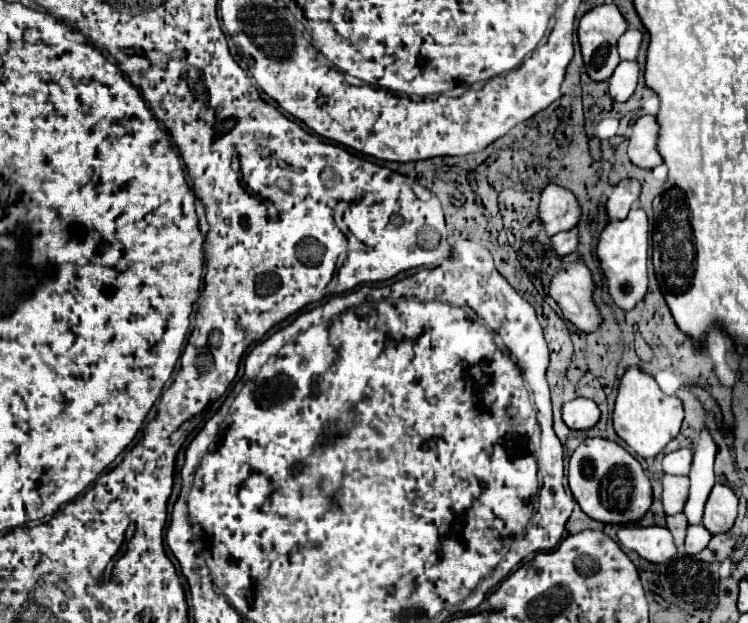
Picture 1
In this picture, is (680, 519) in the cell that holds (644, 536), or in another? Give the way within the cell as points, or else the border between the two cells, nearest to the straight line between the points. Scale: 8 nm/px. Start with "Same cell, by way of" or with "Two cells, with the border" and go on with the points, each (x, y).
Two cells, with the border (665, 526), (670, 530), (670, 533), (672, 533), (674, 541), (677, 543), (677, 548), (681, 550)

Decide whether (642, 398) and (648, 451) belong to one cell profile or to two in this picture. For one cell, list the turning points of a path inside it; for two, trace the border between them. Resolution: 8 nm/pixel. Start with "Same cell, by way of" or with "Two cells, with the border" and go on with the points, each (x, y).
Same cell, by way of (645, 423)

